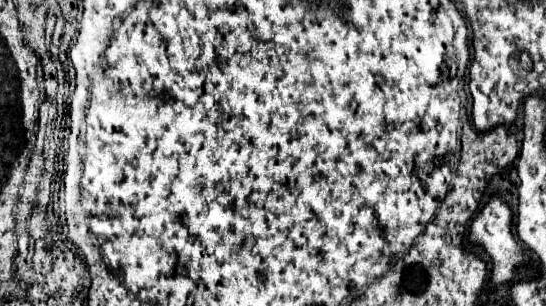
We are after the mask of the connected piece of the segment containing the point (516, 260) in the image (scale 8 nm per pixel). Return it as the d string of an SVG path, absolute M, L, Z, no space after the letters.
M493 196L489 200L489 204L479 212L479 216L473 220L471 224L471 234L469 234L469 240L473 244L481 244L487 254L493 258L493 272L491 272L491 280L495 284L503 284L503 282L509 282L513 278L513 268L519 266L519 264L527 264L529 262L529 256L521 250L521 246L515 242L513 234L511 234L511 210L509 206L499 198L499 196Z

